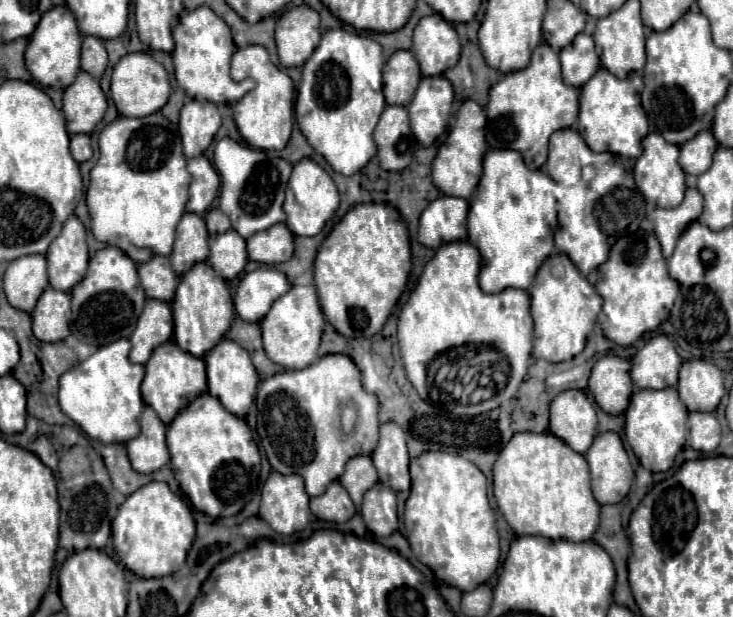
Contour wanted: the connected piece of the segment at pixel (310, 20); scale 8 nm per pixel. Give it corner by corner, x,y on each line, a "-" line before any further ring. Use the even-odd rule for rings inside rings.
309,5
293,7
277,19
275,41
283,67
303,67
319,39
319,13

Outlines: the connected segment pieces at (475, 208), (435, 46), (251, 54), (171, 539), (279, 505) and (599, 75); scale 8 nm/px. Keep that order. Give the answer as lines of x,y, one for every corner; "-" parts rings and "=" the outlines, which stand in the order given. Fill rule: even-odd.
493,149
483,159
483,177
477,191
469,199
467,239
473,243
483,259
479,273
479,287
485,293
497,293
507,287
527,289
537,273
537,267
553,251
553,231
557,227
557,199
553,197
555,181
541,169
527,169
523,157
515,149
=
433,13
417,23
411,51
417,57
423,75
441,75
457,63
461,43
455,27
=
249,45
237,49
231,59
231,79
243,81
253,79
255,87
243,95
237,103
233,103
233,119
241,133
241,137
255,149
271,151
283,149
291,137
293,127
293,81
289,75
279,71
267,55
267,49
261,45
=
153,481
125,499
117,511
117,517
113,519
111,531
115,553
127,565
127,569
139,577
151,579
167,577
181,569
195,537
195,521
189,505
177,497
167,483
=
271,471
261,489
259,517
281,535
303,531
311,517
309,495
305,493
303,477
297,473
281,475
=
599,69
581,87
577,131
593,151
609,151
631,159
641,155
641,139
647,135
649,129
645,111
641,111
641,89
643,79
639,75
619,79
607,69

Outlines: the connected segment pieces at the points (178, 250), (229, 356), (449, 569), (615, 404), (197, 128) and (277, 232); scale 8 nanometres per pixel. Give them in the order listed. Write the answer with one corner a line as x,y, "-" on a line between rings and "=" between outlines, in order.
185,213
177,225
175,231
175,245
173,245
173,253
171,253
171,263
173,263
173,271
177,271
177,275
183,275
185,271
189,271
189,267
193,267
193,263
205,261
209,255
209,247
207,247
207,227
205,227
205,219
197,213
=
223,339
219,341
211,351
205,353
205,365
207,365
207,385
209,385
209,393
217,399
221,399
223,407
227,411
233,411
233,415
237,417
245,417
255,391
257,391
257,371
249,359
249,353
235,341
=
427,451
411,461
411,493
405,501
405,535
421,563
433,569
437,579
459,587
463,593
485,583
499,565
499,535
495,513
487,497
485,475
467,459
443,451
=
617,355
601,357
591,369
589,391
605,413
625,413
625,407
629,405
629,397
633,393
633,383
629,379
629,361
=
189,99
179,115
179,133
185,157
201,155
221,127
221,115
215,103
=
277,223
247,239
247,253
251,261
265,265
279,265
293,257
293,233
285,223

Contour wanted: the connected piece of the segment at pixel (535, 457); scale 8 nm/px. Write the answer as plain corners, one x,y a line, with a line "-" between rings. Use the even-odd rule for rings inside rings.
517,433
493,465
493,493
505,521
517,535
589,541
599,525
599,503
591,493
589,465
553,433

